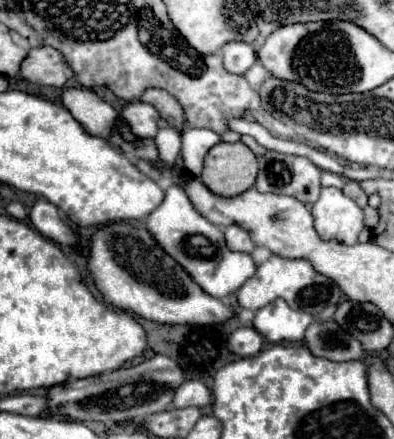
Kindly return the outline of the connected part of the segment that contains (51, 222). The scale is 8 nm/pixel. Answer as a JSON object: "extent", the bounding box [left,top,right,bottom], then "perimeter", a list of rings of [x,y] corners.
{"extent":[29,198,77,246],"perimeter":[[[37,198],[33,202],[33,208],[29,212],[29,218],[33,222],[33,226],[47,238],[57,240],[61,244],[73,246],[77,242],[77,236],[71,232],[71,228],[67,228],[59,214],[57,214],[57,206],[51,204],[47,198]]]}

